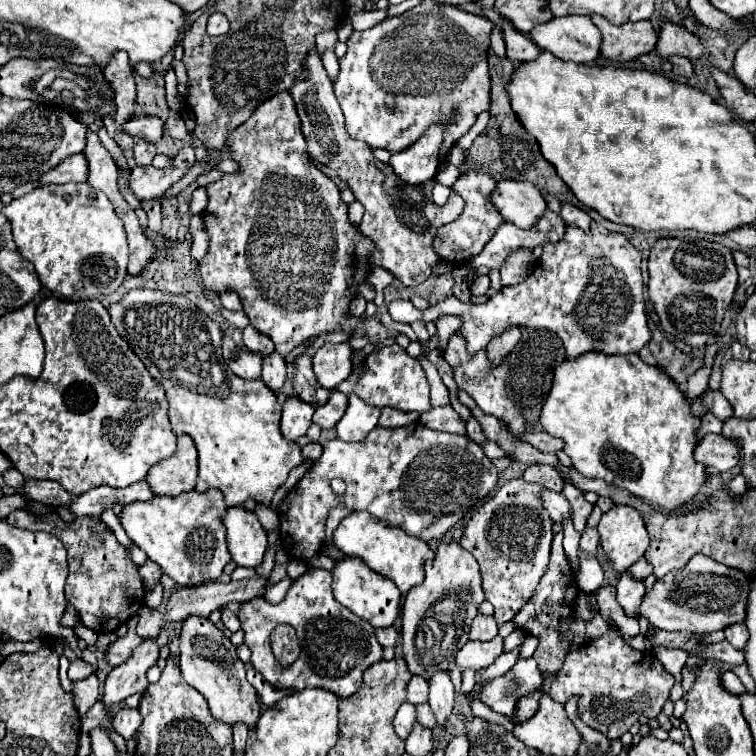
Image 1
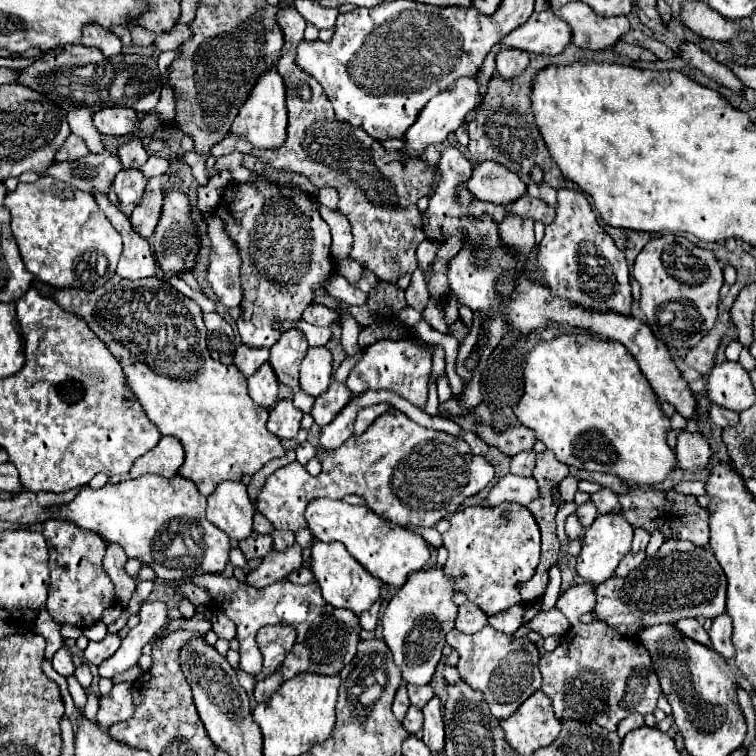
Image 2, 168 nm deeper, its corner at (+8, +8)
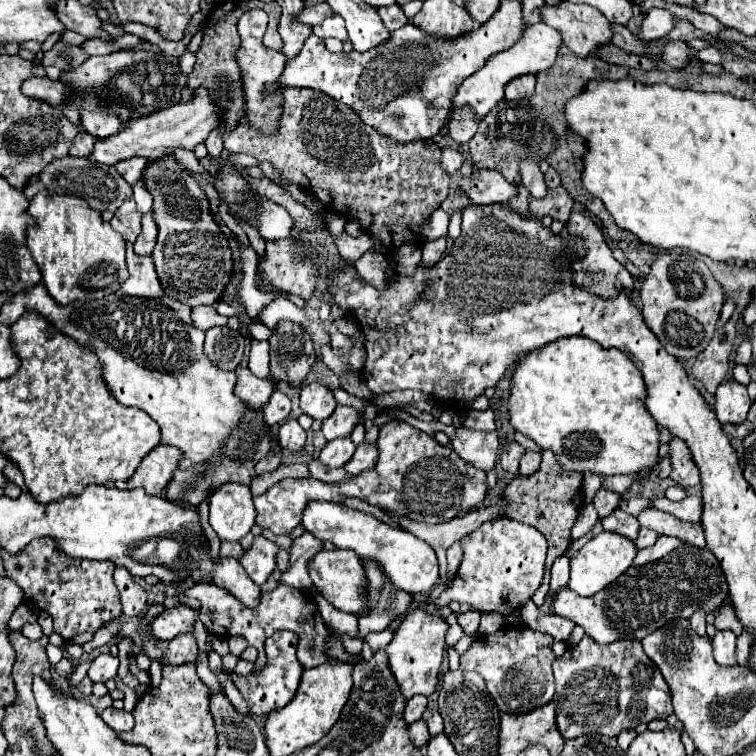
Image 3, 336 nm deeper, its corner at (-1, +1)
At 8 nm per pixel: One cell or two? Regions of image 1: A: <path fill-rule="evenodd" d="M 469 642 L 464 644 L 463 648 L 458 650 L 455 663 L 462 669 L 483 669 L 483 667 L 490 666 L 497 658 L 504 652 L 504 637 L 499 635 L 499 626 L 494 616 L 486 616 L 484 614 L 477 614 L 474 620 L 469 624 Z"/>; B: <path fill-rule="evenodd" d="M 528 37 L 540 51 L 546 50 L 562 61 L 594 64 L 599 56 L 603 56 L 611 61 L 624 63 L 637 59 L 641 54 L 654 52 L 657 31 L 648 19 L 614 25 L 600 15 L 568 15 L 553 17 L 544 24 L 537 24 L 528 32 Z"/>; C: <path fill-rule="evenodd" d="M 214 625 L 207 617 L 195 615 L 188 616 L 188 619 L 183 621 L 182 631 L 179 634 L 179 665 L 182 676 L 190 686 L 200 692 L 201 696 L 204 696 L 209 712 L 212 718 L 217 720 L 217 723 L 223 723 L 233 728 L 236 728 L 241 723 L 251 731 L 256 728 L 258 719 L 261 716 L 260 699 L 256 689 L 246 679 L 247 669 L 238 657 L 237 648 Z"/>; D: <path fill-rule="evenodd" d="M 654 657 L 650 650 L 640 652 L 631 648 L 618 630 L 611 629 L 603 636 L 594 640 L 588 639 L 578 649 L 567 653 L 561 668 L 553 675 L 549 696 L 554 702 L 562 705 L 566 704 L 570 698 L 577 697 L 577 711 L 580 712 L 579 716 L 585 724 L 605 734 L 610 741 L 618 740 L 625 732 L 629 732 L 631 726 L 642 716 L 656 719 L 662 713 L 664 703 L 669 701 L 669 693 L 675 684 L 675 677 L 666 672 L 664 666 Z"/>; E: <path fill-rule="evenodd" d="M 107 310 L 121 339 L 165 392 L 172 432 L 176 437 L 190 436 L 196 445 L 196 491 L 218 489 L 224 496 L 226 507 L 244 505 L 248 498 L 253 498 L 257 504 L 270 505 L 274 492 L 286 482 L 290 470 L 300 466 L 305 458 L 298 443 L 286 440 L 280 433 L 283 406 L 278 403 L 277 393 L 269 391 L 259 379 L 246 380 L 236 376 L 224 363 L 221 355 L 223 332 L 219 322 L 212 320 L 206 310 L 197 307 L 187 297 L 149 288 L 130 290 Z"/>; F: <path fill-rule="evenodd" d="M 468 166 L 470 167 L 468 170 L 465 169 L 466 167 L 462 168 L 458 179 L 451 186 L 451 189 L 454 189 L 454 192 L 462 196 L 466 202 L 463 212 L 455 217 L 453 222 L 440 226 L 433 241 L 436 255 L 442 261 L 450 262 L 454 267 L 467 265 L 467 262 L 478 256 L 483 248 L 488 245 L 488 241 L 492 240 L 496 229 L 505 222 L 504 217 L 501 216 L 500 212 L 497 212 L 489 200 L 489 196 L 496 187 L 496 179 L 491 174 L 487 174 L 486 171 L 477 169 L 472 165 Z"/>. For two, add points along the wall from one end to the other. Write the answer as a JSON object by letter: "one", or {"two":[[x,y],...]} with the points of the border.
{"A":{"two":[[498,635],[484,641],[469,641]]},"B":{"two":[[590,16],[591,22],[599,31],[600,55]]},"C":"one","D":"one","E":"one","F":"one"}

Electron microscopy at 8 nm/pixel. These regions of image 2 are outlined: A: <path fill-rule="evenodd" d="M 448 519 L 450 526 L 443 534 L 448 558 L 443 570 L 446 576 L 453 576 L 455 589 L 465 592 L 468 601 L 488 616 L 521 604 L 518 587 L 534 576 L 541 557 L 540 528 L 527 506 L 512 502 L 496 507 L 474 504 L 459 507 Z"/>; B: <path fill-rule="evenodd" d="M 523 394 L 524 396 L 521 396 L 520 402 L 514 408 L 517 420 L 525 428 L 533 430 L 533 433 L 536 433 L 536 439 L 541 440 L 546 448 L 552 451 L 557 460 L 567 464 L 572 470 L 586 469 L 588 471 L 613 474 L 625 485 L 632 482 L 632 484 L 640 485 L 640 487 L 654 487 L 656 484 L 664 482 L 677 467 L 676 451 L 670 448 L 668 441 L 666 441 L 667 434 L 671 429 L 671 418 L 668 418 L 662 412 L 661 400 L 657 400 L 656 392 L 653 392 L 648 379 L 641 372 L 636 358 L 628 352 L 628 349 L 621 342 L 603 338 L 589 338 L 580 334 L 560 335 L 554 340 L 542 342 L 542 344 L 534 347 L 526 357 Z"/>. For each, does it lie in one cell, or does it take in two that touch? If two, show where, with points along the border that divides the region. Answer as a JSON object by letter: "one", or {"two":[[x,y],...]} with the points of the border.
{"A":"one","B":"one"}

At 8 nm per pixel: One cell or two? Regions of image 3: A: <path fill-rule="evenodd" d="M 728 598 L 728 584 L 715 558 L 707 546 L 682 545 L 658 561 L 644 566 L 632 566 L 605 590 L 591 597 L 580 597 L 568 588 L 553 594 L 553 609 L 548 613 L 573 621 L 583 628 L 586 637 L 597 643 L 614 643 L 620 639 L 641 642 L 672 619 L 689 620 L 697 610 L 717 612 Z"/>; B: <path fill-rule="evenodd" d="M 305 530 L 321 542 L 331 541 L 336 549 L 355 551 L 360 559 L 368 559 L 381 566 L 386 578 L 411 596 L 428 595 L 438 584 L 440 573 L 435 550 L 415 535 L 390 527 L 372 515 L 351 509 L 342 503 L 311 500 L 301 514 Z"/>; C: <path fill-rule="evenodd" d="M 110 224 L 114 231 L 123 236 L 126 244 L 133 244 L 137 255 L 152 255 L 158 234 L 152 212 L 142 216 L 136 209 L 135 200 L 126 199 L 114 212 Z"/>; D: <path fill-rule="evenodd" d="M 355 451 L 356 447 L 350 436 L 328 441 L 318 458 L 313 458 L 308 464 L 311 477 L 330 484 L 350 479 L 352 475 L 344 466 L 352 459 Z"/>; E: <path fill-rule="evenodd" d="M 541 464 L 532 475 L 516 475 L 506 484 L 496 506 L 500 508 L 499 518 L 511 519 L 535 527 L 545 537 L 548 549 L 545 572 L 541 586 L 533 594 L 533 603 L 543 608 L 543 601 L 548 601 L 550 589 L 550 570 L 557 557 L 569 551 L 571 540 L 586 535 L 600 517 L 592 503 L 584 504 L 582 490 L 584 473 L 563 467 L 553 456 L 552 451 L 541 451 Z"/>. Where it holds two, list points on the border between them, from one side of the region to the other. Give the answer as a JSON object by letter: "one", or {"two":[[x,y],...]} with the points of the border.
{"A":"one","B":"one","C":{"two":[[142,216],[140,231],[133,244]]},"D":{"two":[[317,458],[327,466],[343,468]]},"E":{"two":[[584,504],[572,525],[570,531],[572,538]]}}

